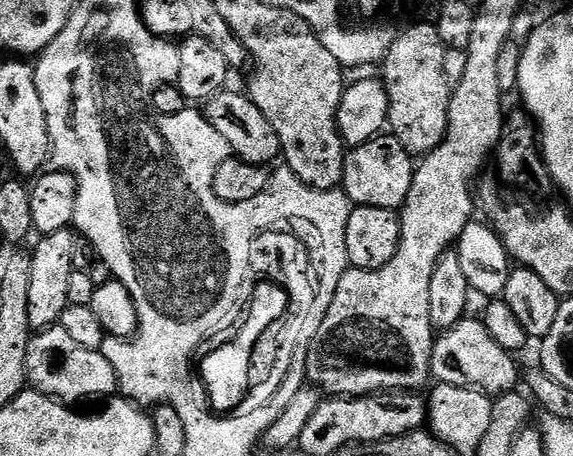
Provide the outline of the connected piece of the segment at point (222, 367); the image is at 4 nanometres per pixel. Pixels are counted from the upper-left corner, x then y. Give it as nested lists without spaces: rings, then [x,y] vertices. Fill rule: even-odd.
[[[269,281],[273,283],[255,283],[251,292],[251,302],[248,311],[245,315],[245,320],[240,326],[241,331],[237,337],[225,344],[224,347],[214,348],[210,350],[210,358],[204,368],[204,375],[201,378],[203,391],[212,407],[212,410],[217,413],[226,413],[234,411],[239,407],[243,388],[249,384],[250,380],[247,378],[245,372],[247,367],[247,360],[260,343],[259,339],[267,333],[267,327],[272,320],[278,318],[281,312],[289,308],[289,301],[287,301],[287,291],[281,284],[275,283],[279,281]]]

